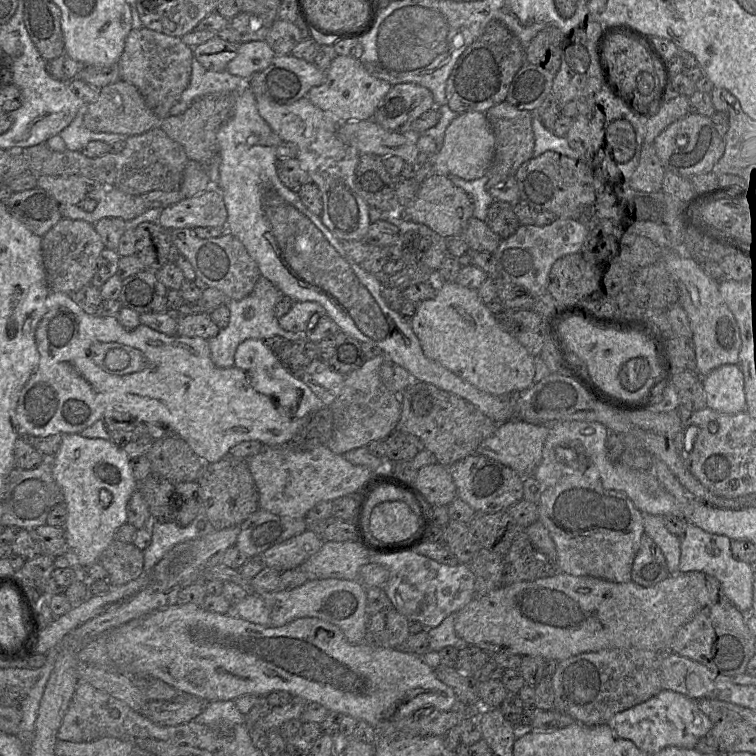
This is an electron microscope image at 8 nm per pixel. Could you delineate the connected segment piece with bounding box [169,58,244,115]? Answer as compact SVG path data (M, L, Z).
M193 58L189 84L178 102L170 109L169 115L182 114L193 101L203 96L235 93L243 84L244 81L240 77L232 75L226 69L210 71Z

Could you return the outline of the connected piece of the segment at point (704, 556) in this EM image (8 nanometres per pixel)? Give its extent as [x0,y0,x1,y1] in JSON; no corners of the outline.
[680,523,753,612]

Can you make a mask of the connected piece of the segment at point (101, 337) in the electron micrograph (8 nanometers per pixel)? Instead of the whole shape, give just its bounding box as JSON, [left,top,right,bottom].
[16,292,306,464]

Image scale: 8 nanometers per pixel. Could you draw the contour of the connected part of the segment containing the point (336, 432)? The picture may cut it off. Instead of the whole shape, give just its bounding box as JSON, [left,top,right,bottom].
[327,353,399,456]

